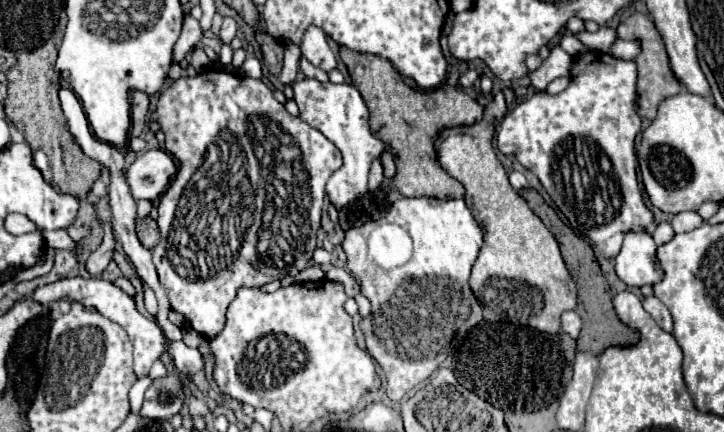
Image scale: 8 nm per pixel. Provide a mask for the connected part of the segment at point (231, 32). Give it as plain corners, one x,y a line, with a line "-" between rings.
224,18
224,24
222,24
222,30
220,30
220,38
222,42
232,42
232,38
236,36
236,20
234,18

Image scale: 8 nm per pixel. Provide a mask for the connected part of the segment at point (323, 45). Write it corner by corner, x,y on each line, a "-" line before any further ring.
310,26
306,36
304,36
304,42
300,46
302,54
318,68
322,68
324,72
330,72
336,68
336,56
334,52
330,50
328,46
328,40
326,40
326,34
316,28
316,26

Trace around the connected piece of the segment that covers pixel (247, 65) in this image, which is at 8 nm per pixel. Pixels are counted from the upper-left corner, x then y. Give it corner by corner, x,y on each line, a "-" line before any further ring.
248,56
240,70
242,70
242,74
246,74
246,76
250,76
250,78
262,77
260,61
255,57

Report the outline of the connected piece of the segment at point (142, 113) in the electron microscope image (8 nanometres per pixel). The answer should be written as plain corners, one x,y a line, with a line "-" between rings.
134,92
132,94
132,126
130,134
140,134
146,122
146,112
148,112
150,98
144,92

